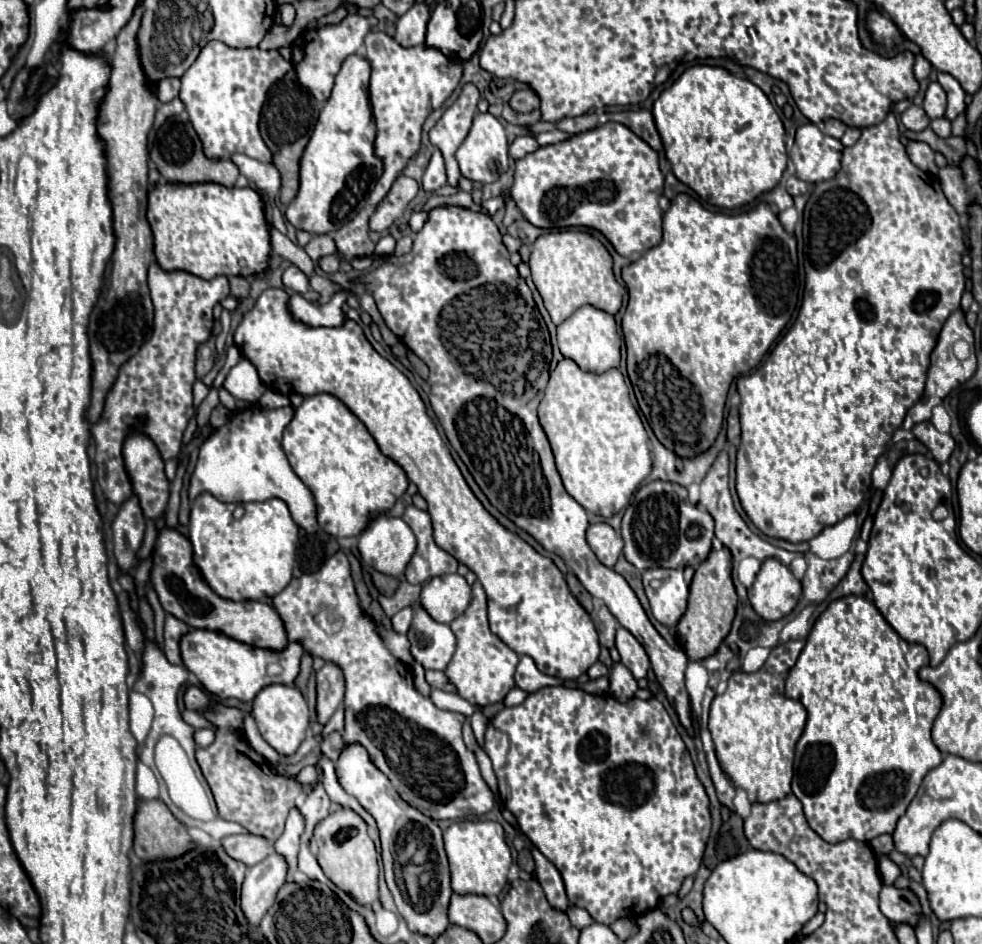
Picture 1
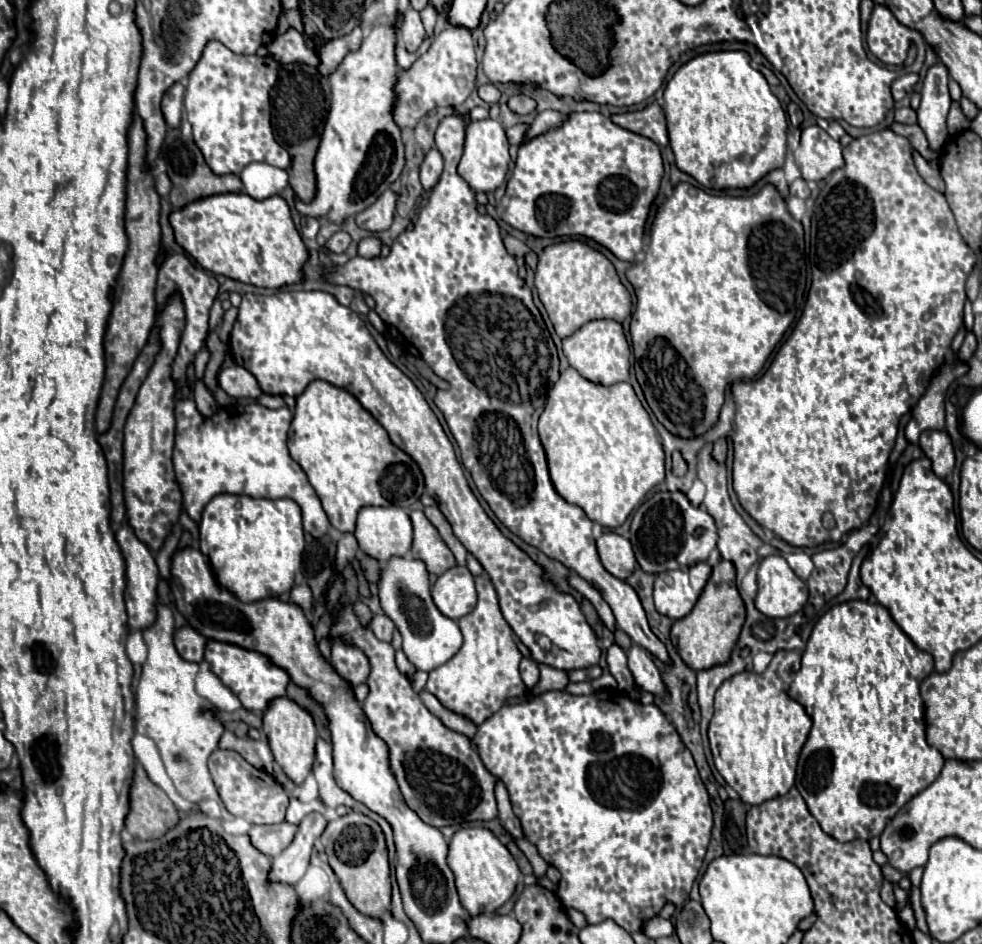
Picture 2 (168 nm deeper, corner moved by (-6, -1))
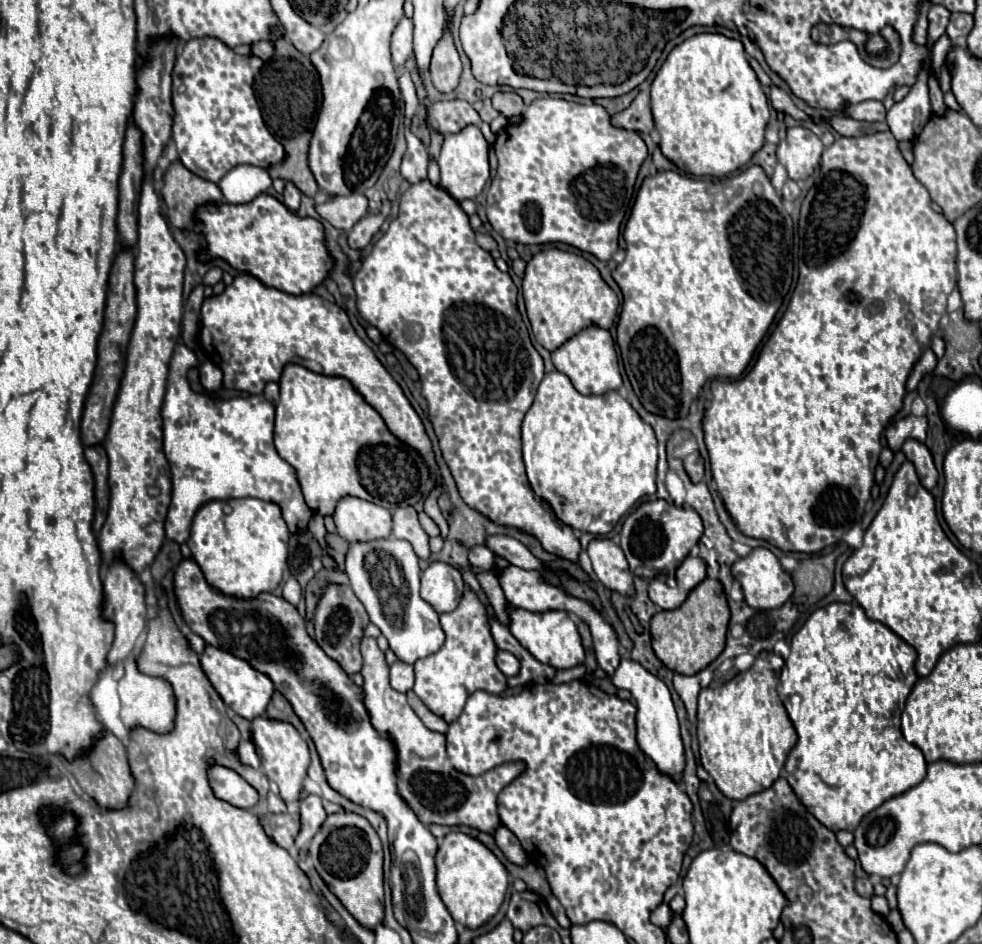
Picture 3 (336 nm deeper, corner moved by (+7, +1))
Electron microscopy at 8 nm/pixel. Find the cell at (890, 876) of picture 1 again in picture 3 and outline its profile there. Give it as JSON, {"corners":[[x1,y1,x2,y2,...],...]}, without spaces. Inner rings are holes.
{"corners":[[872,896,872,910,880,916,888,916,890,914,890,908,888,908,888,900,886,896]]}

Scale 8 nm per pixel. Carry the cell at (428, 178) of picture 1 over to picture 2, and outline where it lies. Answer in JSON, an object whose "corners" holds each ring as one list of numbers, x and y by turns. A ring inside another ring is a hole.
{"corners":[[431,148,421,166,419,166,419,174,421,174,421,184,425,190,431,190,435,184,437,184,437,178,441,176,441,170,443,170,443,156,437,148]]}

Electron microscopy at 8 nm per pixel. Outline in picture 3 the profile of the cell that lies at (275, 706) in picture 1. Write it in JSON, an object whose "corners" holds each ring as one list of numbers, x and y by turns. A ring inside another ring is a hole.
{"corners":[[266,714,256,716,252,722,252,742,256,746,256,752,262,762,262,770,268,776,270,782,276,782,280,788,280,796,286,804,298,802,298,794,302,790,302,782,306,778,306,768,310,764,310,752,308,744,300,738,298,730,290,722,280,722,272,720]]}

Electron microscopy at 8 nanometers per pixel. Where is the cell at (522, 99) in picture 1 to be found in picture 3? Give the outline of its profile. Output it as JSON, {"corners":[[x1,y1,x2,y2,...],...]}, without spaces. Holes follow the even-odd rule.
{"corners":[[496,92,492,96,492,106,506,118,524,112,524,102,516,92]]}

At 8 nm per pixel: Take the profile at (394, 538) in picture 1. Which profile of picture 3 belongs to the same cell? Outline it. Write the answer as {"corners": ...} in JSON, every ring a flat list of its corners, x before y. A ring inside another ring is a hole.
{"corners":[[346,496,338,502,334,512,336,532,352,542,352,540,380,540,392,536,392,514,390,510]]}

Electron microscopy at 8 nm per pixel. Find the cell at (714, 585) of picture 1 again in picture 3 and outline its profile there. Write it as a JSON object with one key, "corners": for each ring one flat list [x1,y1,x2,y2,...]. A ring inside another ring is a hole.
{"corners":[[706,578,688,594,682,606,654,614,650,624,652,648,656,656,670,670,688,674,688,676,696,674,702,668,710,666,724,650,728,620,730,620,730,608,728,608,726,594,720,580]]}

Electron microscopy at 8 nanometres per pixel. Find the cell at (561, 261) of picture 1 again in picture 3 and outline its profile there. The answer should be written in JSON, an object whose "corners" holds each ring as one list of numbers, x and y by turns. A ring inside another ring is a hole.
{"corners":[[548,248,532,256,524,272,522,292,532,332,550,352,586,326,610,328,618,314,618,296,602,280,598,268,582,256,558,248]]}

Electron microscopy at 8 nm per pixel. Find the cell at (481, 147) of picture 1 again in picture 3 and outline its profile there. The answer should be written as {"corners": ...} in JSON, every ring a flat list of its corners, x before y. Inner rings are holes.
{"corners":[[470,124,468,128,462,128,456,134,448,134,444,138,444,144,442,144,438,166,440,166,440,176,442,176,442,182,440,182,442,188,446,188,458,202,462,202,464,198,472,198,474,200,482,192,484,184,490,178,488,142,482,136,480,128]]}

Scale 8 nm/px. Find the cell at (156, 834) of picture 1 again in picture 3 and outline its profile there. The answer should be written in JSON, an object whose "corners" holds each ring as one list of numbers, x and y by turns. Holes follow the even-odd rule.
{"corners":[[104,732,104,738,98,740,98,744,94,746,94,750,92,750,90,754,86,754,86,756,82,756,82,758,76,758,74,762,66,762,66,760,62,760,62,762,64,762,66,768,72,772,72,776,74,776,76,782,78,782,78,786,80,786,102,810,122,810,122,808,128,806,136,780,134,780,132,770,130,770,130,764,128,764,126,748,124,748,124,744,122,744,114,734]]}

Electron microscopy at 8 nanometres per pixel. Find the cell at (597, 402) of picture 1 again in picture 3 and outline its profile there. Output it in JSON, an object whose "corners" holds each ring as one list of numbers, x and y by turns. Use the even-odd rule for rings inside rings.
{"corners":[[558,370,548,372,522,422,524,464,532,490,550,502,556,516,580,532,608,534,614,524,646,494,656,492,656,436,636,410,616,390,604,394,580,394,570,378]]}

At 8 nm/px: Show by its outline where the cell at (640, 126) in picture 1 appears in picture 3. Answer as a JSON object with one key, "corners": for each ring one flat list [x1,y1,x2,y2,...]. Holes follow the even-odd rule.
{"corners":[[640,92,626,110,612,116,612,124,624,130,650,134,650,130,654,128,654,118,650,112,650,94]]}

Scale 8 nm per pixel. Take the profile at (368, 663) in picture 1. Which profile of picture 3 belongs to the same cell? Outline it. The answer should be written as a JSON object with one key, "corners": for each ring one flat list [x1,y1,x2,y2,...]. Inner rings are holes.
{"corners":[[362,638,364,658,364,706,370,714,370,722,378,732,388,734,394,740,398,754,398,794,408,808,418,816,422,824,444,824,444,826,472,826,482,832,494,834,500,818,496,812,496,796,510,784,522,770,522,762,502,764,482,776,464,776,456,772,446,758,446,736,428,730,422,720,406,702,406,694,396,692,388,680,388,664,384,664,384,652,378,648,376,638]]}

